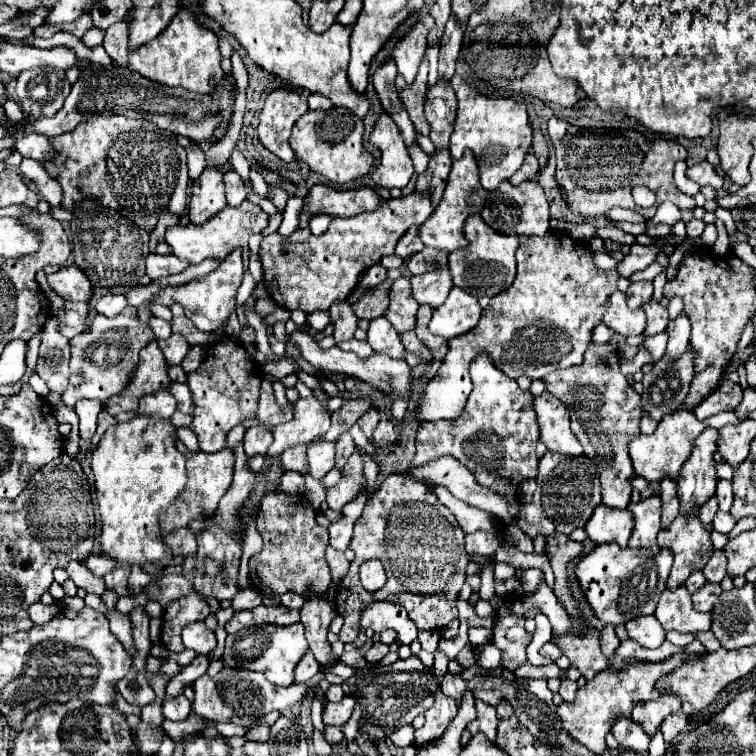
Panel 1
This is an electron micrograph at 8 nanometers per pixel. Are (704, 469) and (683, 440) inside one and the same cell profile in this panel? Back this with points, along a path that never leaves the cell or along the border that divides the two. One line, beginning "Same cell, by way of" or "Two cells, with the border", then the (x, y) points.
Two cells, with the border (677, 483), (680, 480), (681, 468), (684, 461), (687, 461), (687, 458), (691, 455), (691, 450), (697, 436), (707, 428), (715, 428), (718, 431)

